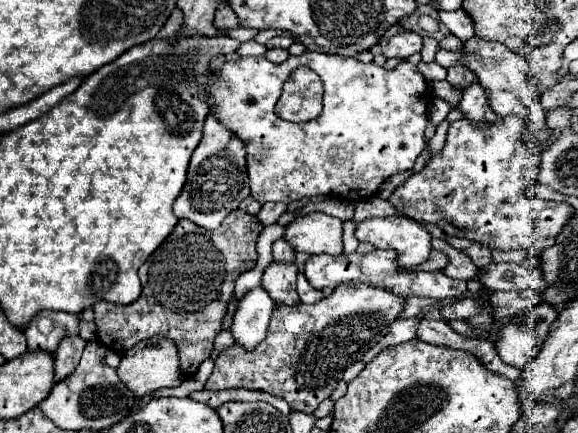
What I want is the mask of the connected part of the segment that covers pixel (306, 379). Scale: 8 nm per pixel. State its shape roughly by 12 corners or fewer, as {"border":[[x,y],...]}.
{"border":[[340,284],[276,306],[266,338],[214,360],[206,390],[312,414],[386,336],[404,296]]}

